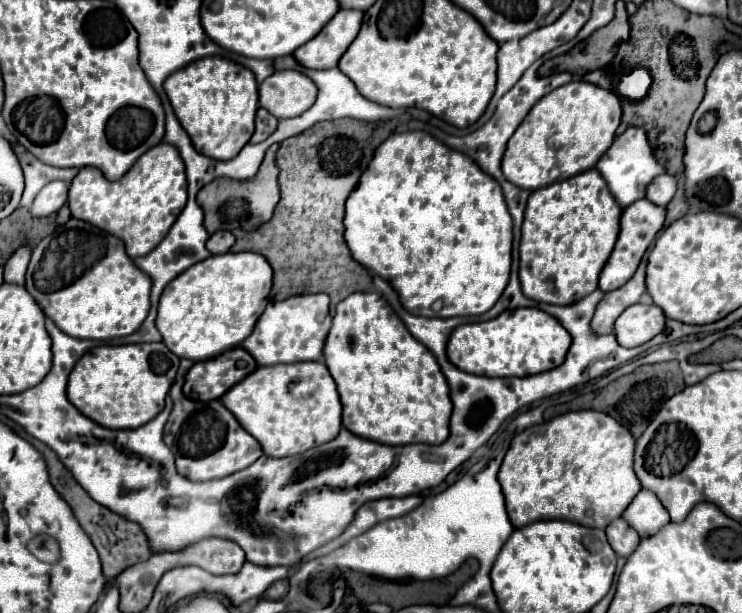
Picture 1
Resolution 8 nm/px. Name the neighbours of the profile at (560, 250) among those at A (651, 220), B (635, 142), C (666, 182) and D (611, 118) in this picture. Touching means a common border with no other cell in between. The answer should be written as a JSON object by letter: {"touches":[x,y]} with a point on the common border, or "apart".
{"A":{"touches":[611,250]},"B":{"touches":[607,188]},"C":"apart","D":{"touches":[563,180]}}

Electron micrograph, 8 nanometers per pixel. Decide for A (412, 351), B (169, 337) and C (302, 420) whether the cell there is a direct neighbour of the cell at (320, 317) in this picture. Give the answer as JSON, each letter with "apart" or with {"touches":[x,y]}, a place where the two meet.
{"A":{"touches":[325,339]},"B":{"touches":[254,325]},"C":{"touches":[290,362]}}

